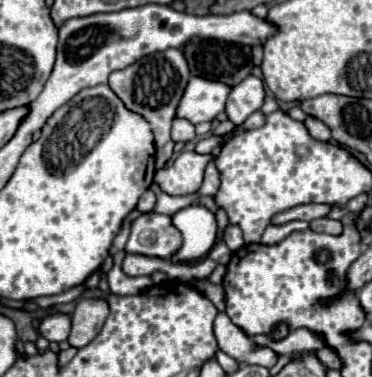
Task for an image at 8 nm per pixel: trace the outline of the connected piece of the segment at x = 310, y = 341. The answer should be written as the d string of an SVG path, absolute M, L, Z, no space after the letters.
M306 328L292 330L288 334L288 338L280 340L280 342L274 342L268 334L256 336L254 342L260 344L260 346L272 348L278 356L290 356L290 354L302 352L302 350L320 350L320 348L326 348L326 342L324 342L322 334L312 332L312 330L306 330Z

